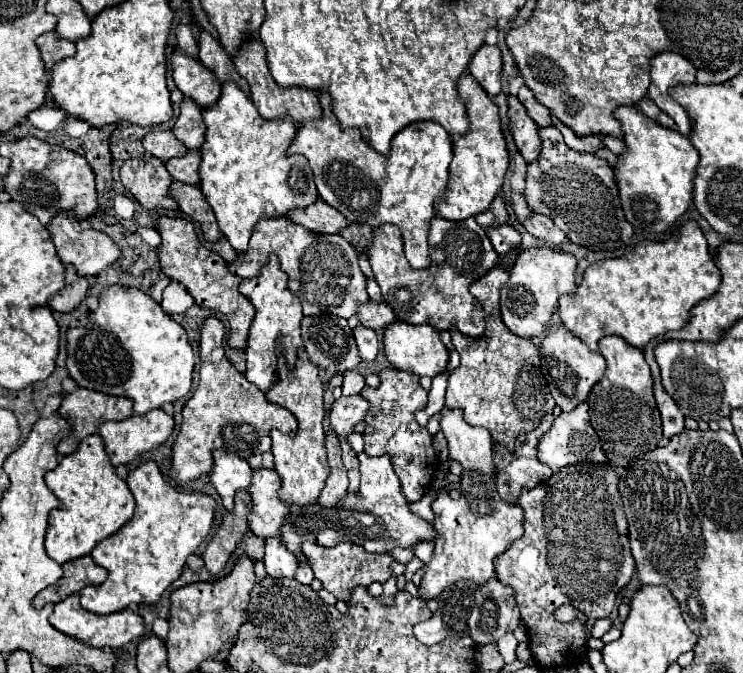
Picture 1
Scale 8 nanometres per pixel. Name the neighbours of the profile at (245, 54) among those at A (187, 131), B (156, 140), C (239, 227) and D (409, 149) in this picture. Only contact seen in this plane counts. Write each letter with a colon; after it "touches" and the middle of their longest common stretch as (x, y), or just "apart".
A: apart
B: apart
C: touches (270, 119)
D: touches (322, 112)

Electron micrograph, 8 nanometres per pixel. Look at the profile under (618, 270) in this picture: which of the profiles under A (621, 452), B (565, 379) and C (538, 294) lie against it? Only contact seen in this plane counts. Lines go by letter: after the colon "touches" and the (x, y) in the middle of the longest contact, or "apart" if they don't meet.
A: touches (621, 338)
B: touches (579, 338)
C: touches (567, 295)

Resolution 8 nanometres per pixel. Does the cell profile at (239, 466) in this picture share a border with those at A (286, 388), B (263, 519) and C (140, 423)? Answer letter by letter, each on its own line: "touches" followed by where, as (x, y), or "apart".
A: apart
B: touches (252, 480)
C: apart

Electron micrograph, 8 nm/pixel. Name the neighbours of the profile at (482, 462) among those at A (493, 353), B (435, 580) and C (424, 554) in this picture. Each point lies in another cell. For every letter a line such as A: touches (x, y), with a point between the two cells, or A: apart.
A: touches (471, 424)
B: touches (479, 472)
C: apart

